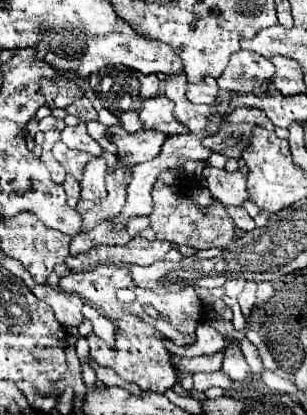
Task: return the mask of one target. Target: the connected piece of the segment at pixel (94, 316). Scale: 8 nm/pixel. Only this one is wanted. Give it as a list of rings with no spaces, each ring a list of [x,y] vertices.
[[[84,304],[82,314],[84,314],[84,318],[88,318],[88,320],[94,324],[94,334],[96,334],[96,336],[100,336],[100,338],[102,338],[104,342],[108,342],[108,344],[114,342],[116,326],[114,326],[112,320],[104,318],[102,314],[98,314],[98,312],[96,312],[92,306],[88,306],[88,304]]]

